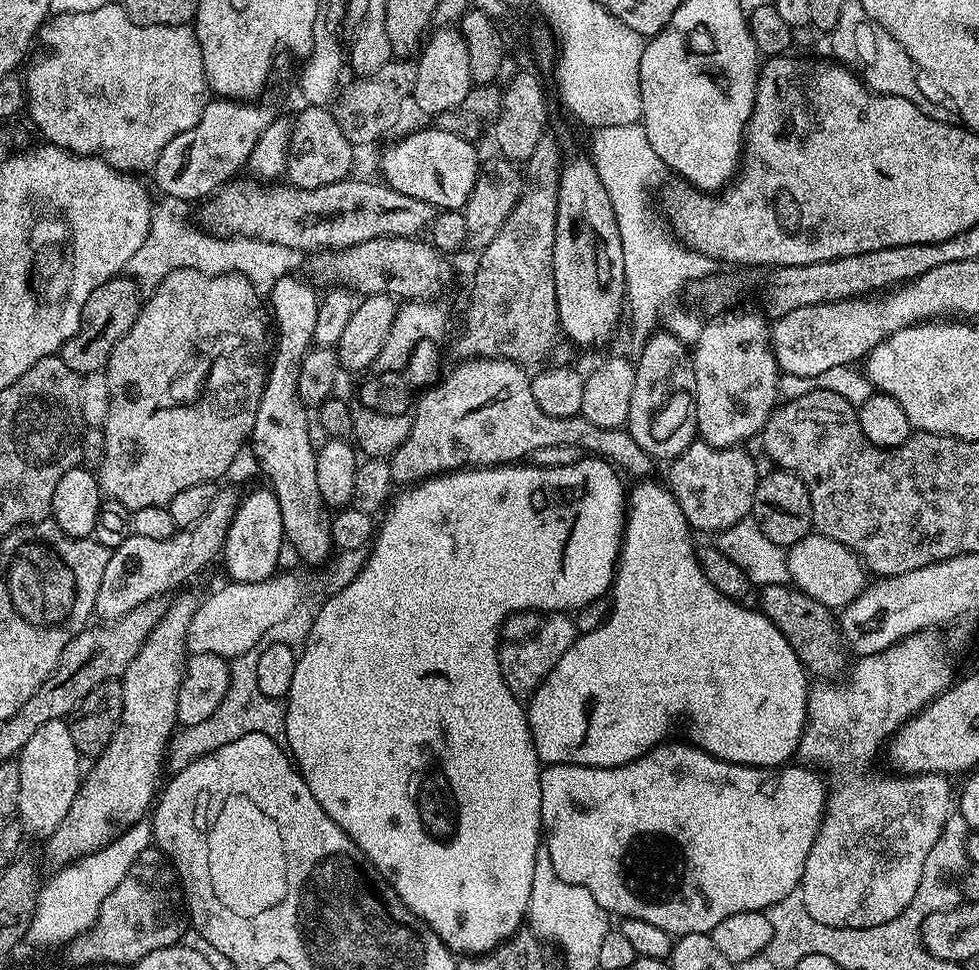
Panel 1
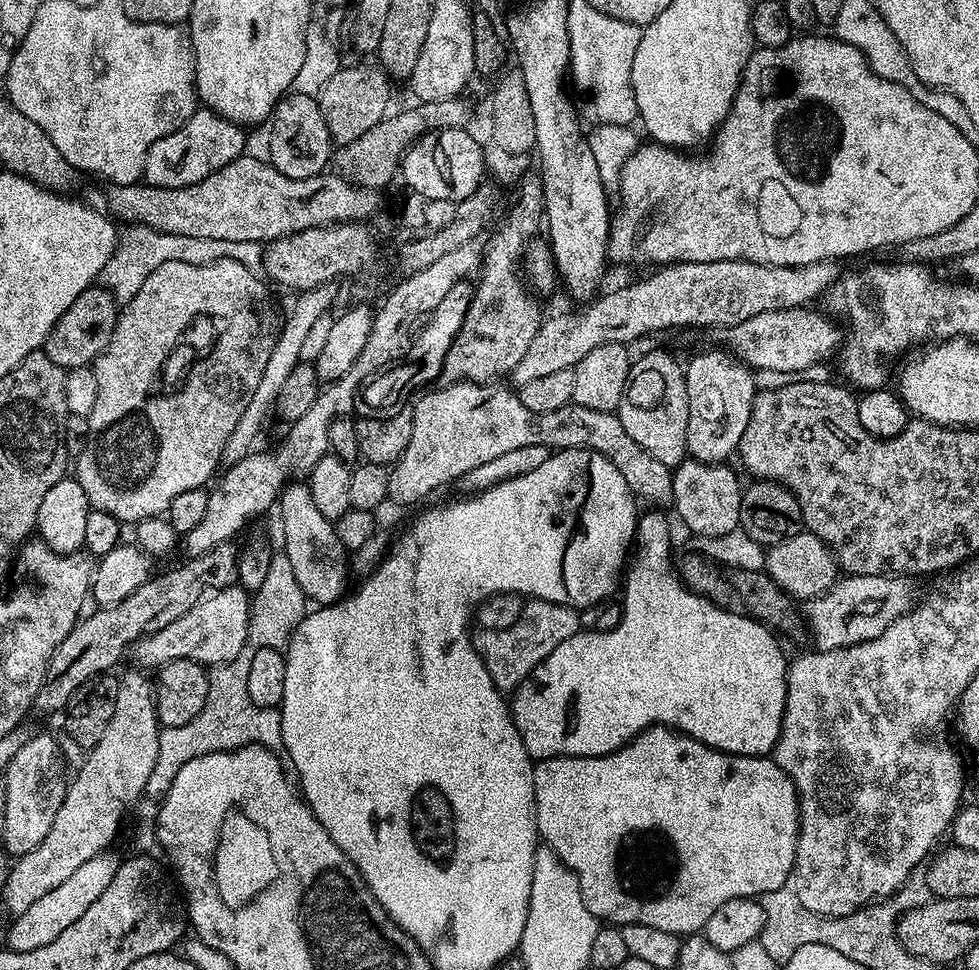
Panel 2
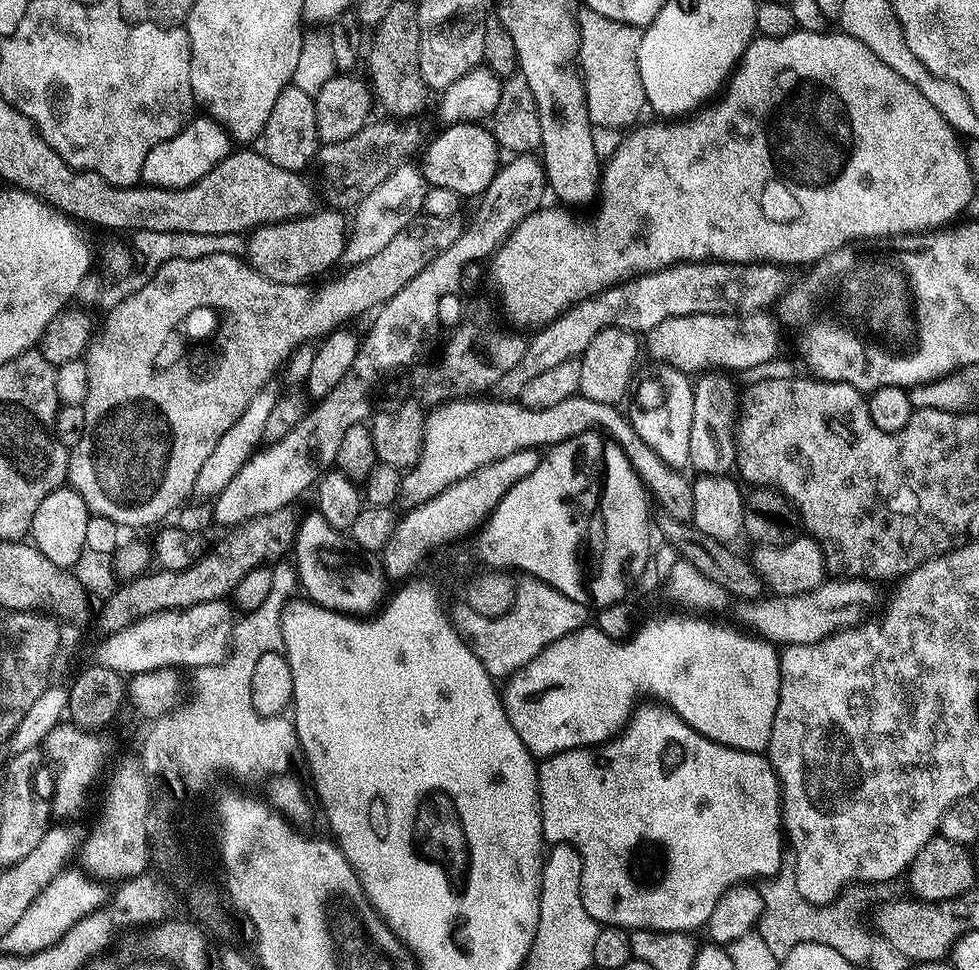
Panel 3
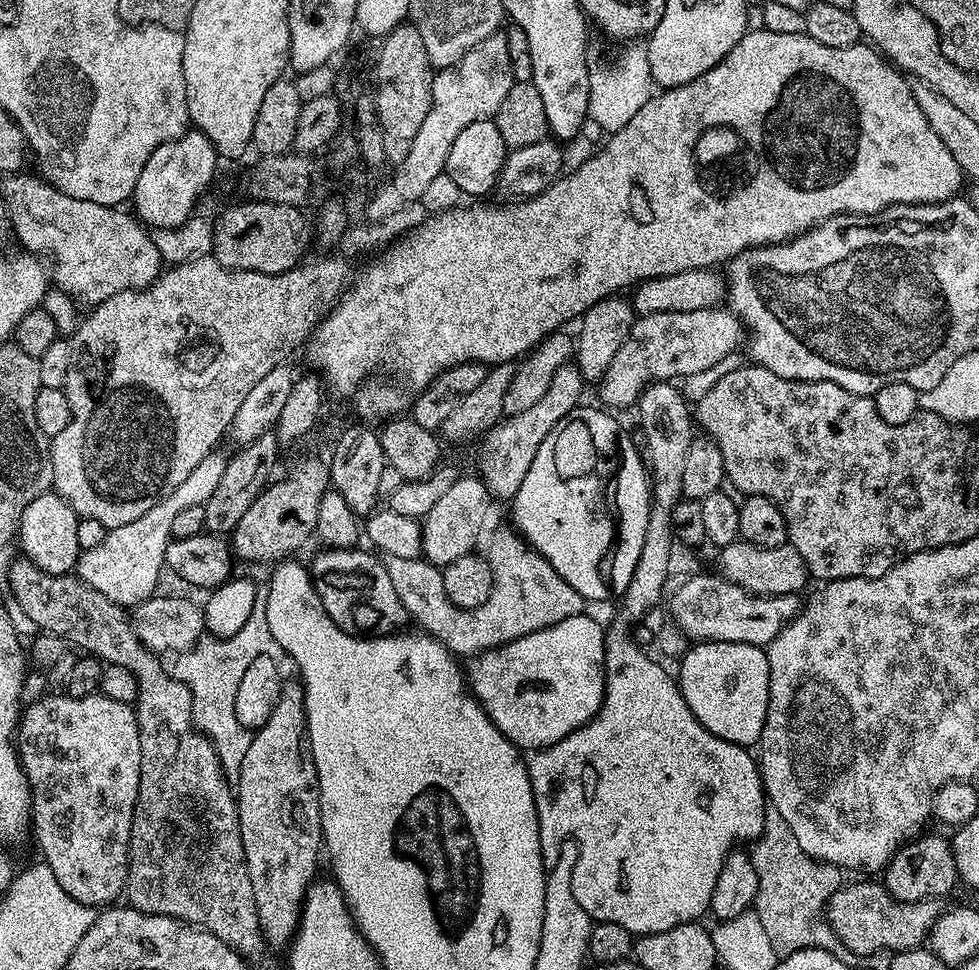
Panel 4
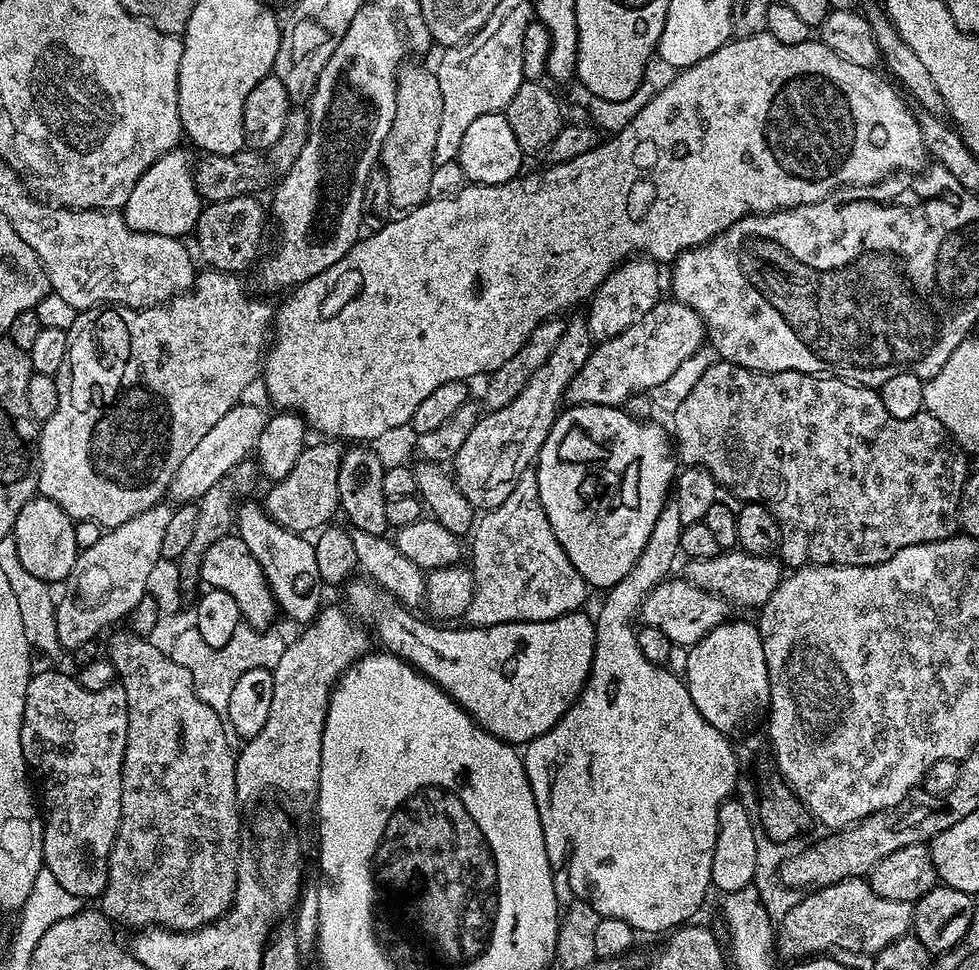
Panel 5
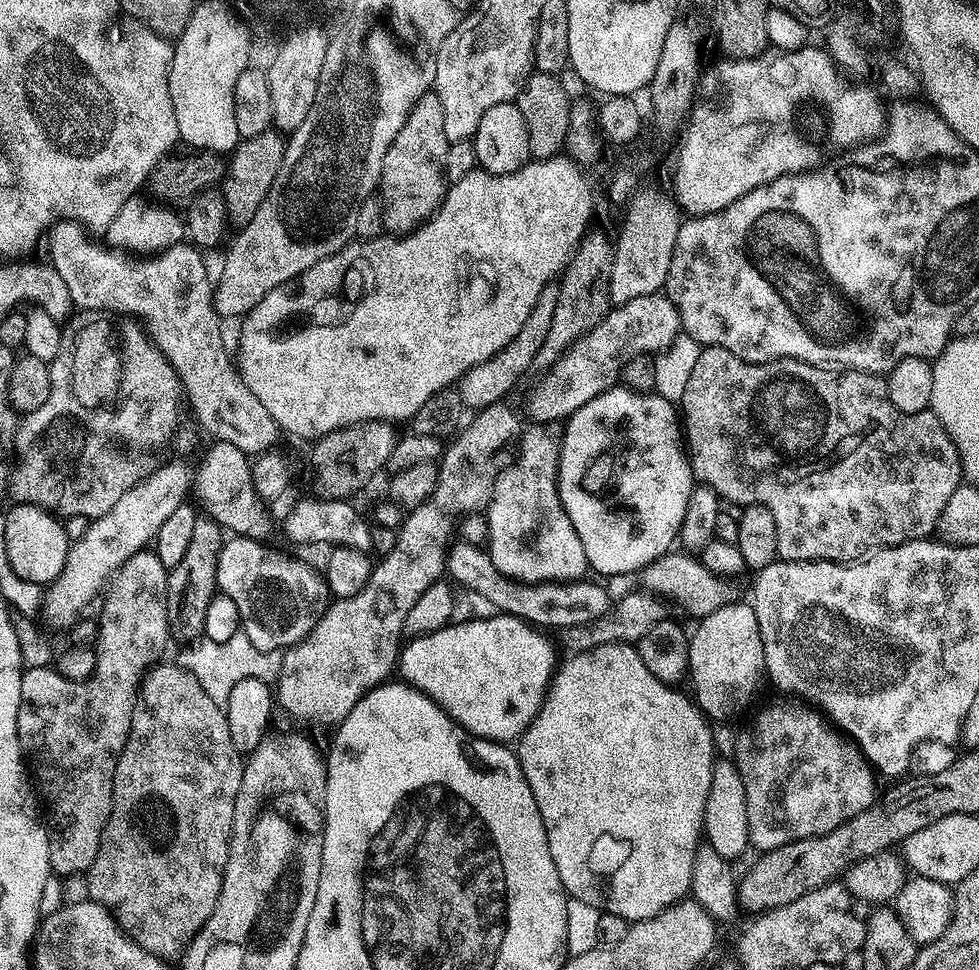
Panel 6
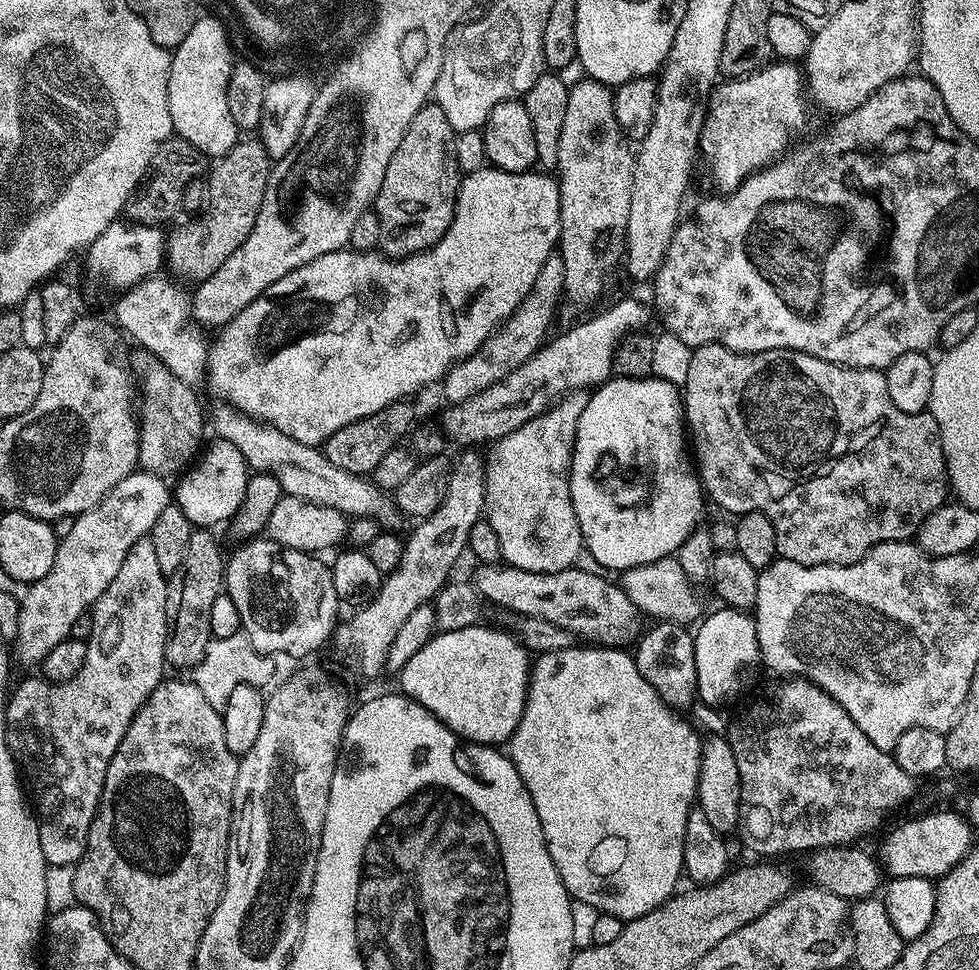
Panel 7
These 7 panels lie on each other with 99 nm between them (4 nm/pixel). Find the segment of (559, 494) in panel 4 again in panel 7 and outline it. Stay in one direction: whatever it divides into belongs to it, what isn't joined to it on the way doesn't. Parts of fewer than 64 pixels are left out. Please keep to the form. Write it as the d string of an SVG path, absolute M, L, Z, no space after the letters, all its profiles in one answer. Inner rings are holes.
M609 378L599 385L588 396L586 410L582 410L582 414L578 418L576 441L572 447L572 466L568 469L568 485L570 486L574 514L578 518L578 526L584 539L584 548L595 560L602 562L605 570L612 570L612 568L625 570L675 554L682 546L682 542L686 542L688 535L696 530L698 526L696 519L700 516L700 496L702 500L700 477L690 459L690 452L686 447L685 437L682 435L682 408L678 403L677 389L669 382L655 378L646 380Z

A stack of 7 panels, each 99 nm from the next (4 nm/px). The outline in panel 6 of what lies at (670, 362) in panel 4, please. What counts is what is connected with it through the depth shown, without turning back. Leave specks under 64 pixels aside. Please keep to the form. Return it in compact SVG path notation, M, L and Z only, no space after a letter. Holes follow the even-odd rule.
M663 294L633 298L632 301L613 307L594 330L568 348L555 367L549 369L544 382L532 396L528 410L540 426L552 426L555 420L567 421L590 398L617 387L624 367L632 360L659 354L674 343L681 334L678 310Z

